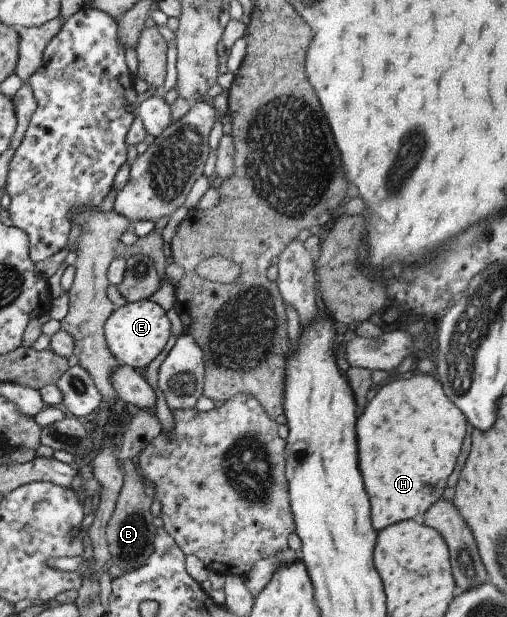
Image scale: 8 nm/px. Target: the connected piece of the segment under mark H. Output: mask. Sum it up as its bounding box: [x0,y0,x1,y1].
[355,373,465,530]

